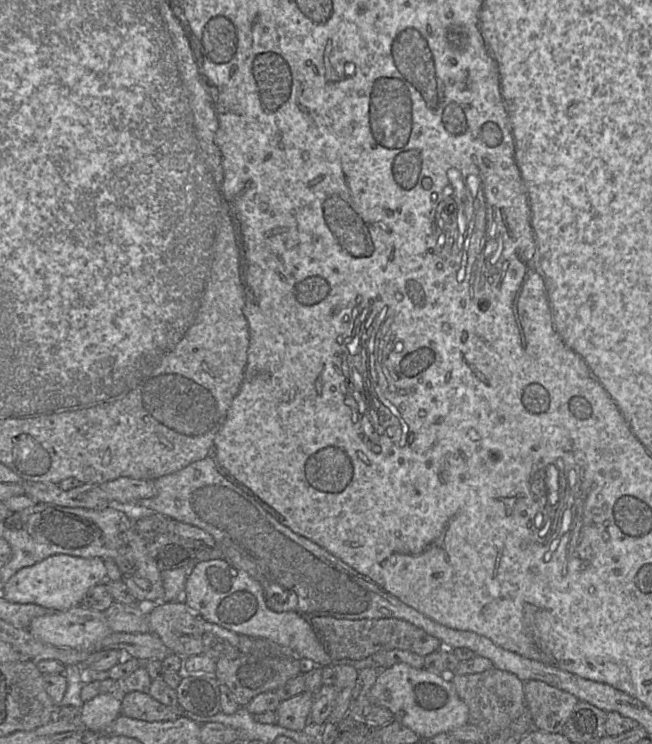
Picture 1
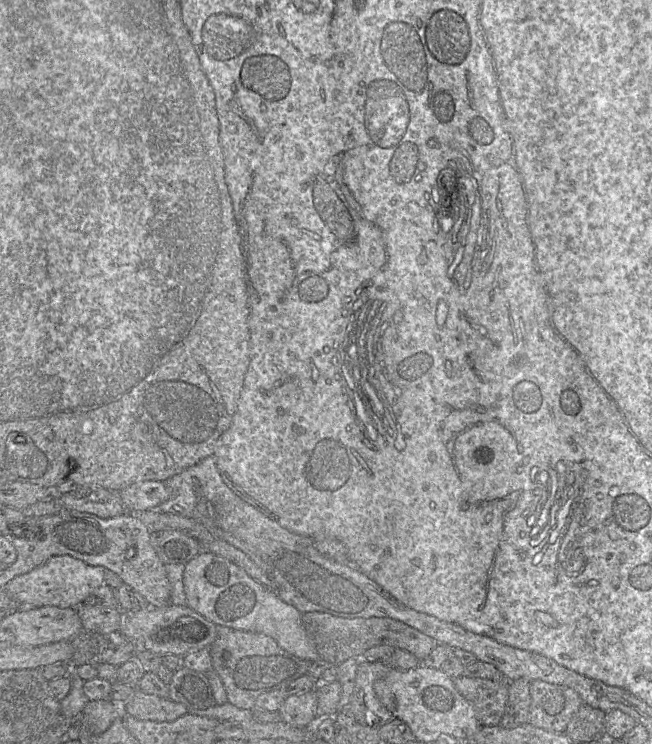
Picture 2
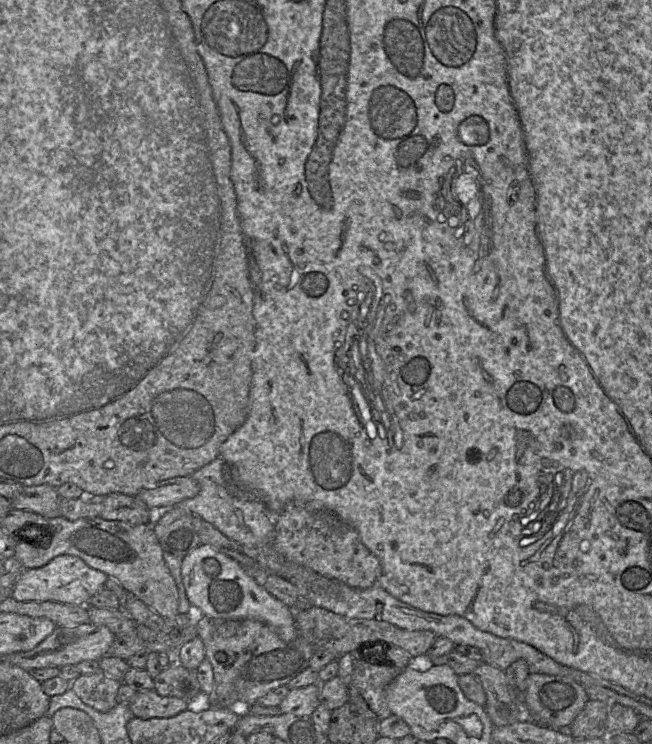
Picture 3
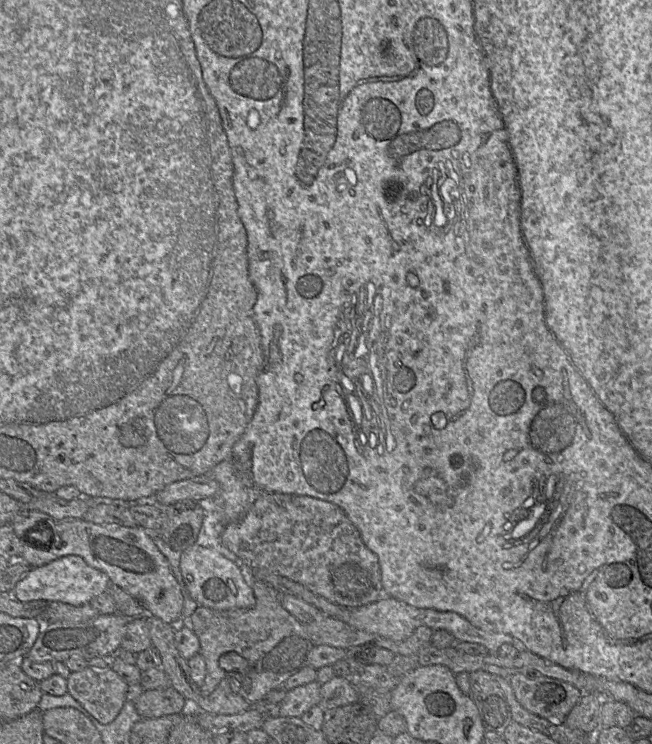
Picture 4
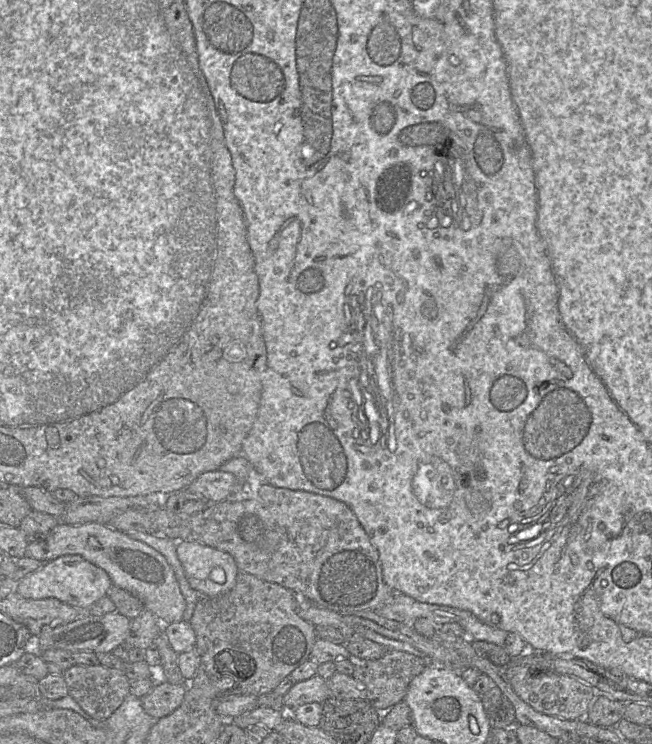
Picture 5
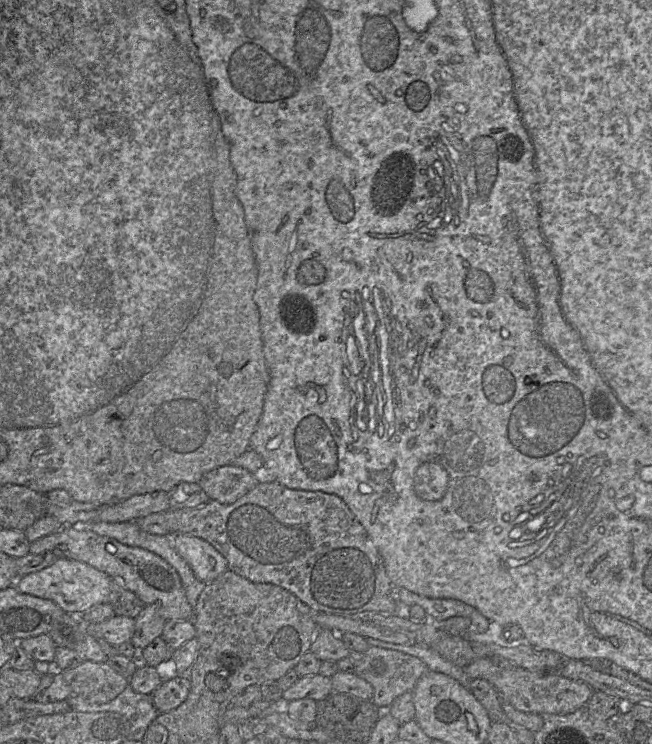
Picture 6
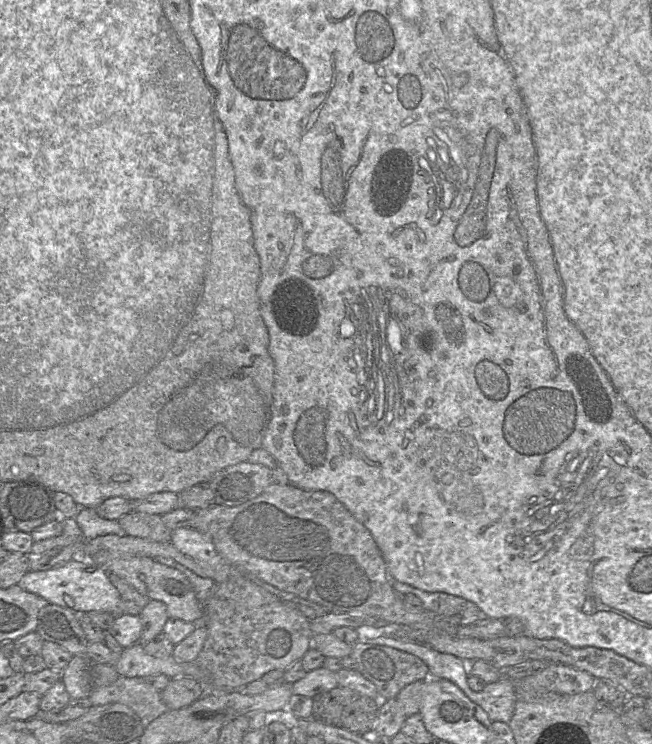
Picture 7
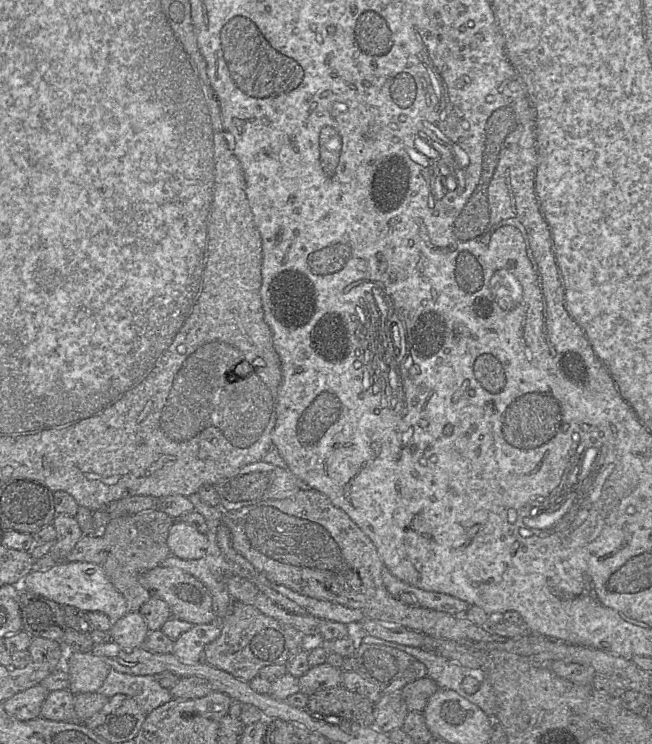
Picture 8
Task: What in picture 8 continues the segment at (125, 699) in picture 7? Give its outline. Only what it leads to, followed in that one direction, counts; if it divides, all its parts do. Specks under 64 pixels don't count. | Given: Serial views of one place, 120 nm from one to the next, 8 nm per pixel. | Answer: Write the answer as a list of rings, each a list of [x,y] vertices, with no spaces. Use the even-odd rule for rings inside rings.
[[[112,668],[97,692],[108,698],[117,694],[127,695],[137,702],[146,715],[173,699],[170,691],[158,683],[155,675],[129,675]]]

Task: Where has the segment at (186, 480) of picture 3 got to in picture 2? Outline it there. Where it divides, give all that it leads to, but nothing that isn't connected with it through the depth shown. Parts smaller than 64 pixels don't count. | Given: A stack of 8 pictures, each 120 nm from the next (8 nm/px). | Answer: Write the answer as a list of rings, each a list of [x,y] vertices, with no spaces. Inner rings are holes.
[[[164,481],[134,483],[120,491],[127,511],[147,511],[170,499],[170,489]]]

